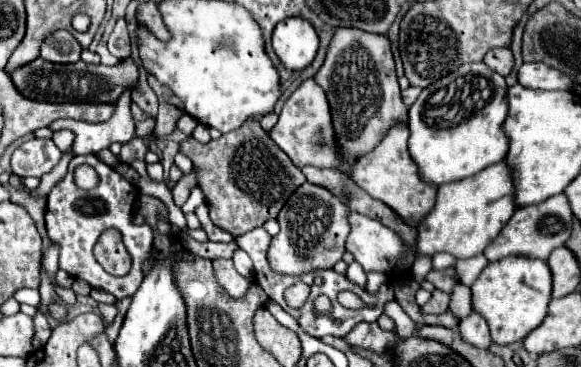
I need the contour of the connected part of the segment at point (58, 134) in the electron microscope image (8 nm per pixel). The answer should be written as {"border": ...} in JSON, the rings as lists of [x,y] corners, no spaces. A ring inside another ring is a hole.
{"border":[[[60,129],[60,131],[54,131],[52,135],[52,141],[62,149],[62,151],[70,151],[72,147],[72,141],[74,141],[74,133],[68,131],[68,129]]]}

